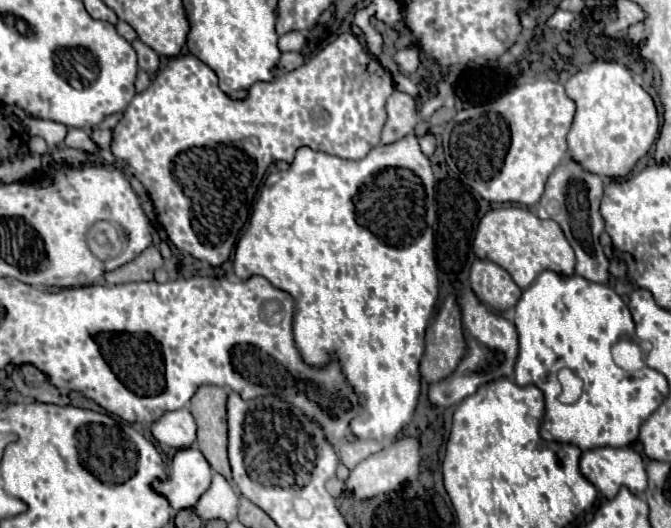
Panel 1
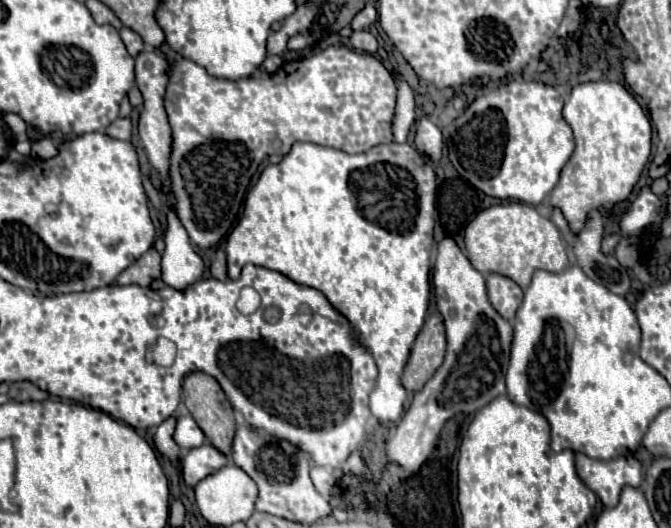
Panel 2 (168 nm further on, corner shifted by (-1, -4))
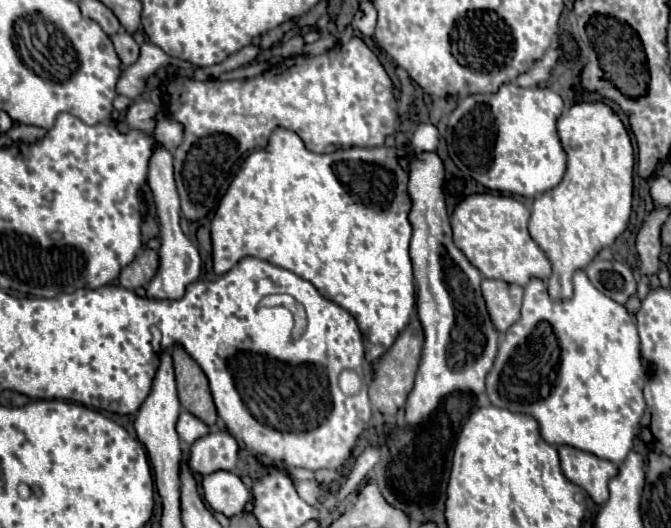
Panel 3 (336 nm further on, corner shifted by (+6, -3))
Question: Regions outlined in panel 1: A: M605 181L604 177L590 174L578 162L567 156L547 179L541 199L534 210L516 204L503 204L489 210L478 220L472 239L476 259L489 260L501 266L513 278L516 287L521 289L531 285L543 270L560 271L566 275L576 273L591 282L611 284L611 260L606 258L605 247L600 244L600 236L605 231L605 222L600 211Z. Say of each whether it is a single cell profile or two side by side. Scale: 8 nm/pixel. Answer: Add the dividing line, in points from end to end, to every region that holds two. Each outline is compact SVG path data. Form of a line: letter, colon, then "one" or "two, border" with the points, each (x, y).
A: two, border (534, 209), (539, 217), (552, 219), (560, 227), (575, 256), (574, 272)

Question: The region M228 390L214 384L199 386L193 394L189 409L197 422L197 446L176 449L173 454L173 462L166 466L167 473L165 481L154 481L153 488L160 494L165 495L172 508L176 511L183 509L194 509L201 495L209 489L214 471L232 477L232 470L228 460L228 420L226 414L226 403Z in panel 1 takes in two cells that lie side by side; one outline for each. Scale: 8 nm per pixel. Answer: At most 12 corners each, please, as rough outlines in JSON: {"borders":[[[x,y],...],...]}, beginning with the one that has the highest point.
{"borders":[[[199,386],[189,409],[196,447],[213,471],[232,477],[227,389]],[[196,445],[176,449],[153,488],[194,509],[213,468]]]}

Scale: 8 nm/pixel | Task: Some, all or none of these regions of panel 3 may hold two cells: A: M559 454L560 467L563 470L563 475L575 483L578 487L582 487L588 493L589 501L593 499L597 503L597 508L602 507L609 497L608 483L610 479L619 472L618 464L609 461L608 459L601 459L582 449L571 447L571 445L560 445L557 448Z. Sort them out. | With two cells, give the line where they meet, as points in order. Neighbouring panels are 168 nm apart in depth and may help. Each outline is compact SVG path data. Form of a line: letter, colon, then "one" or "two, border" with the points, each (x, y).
A: one

